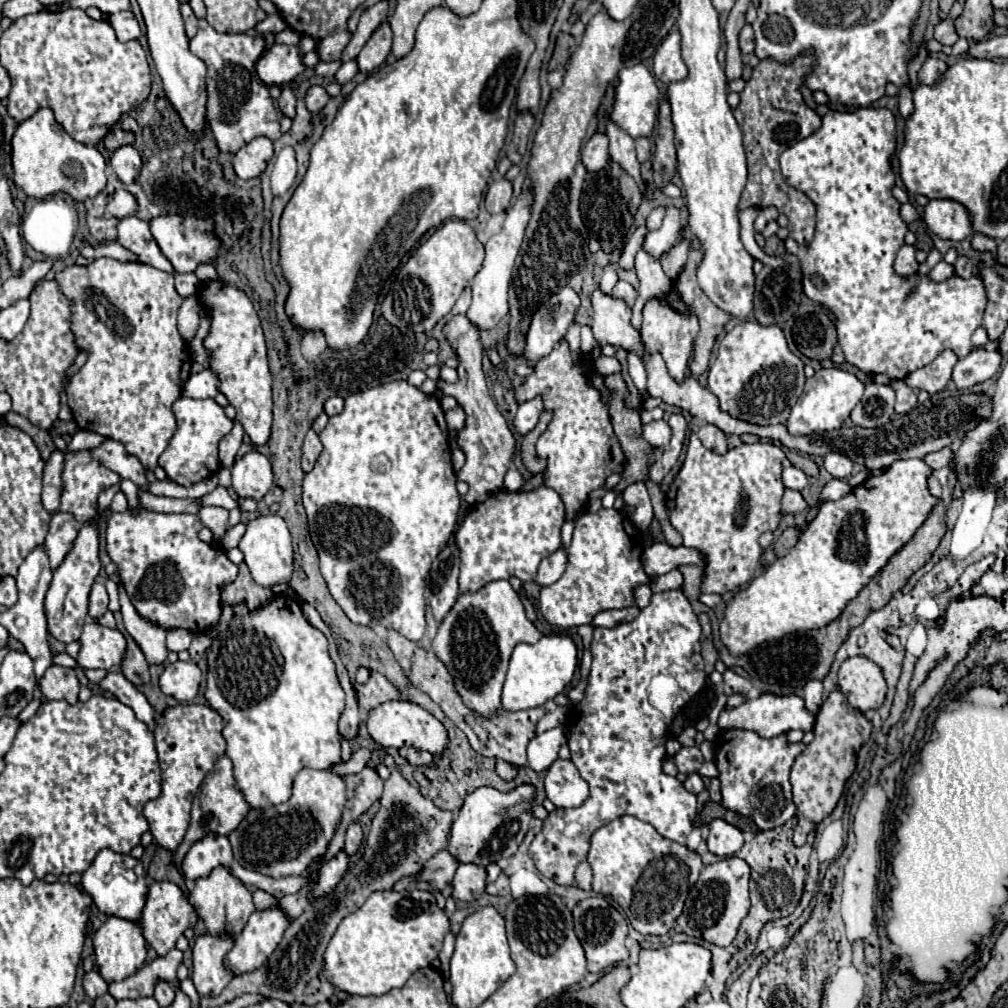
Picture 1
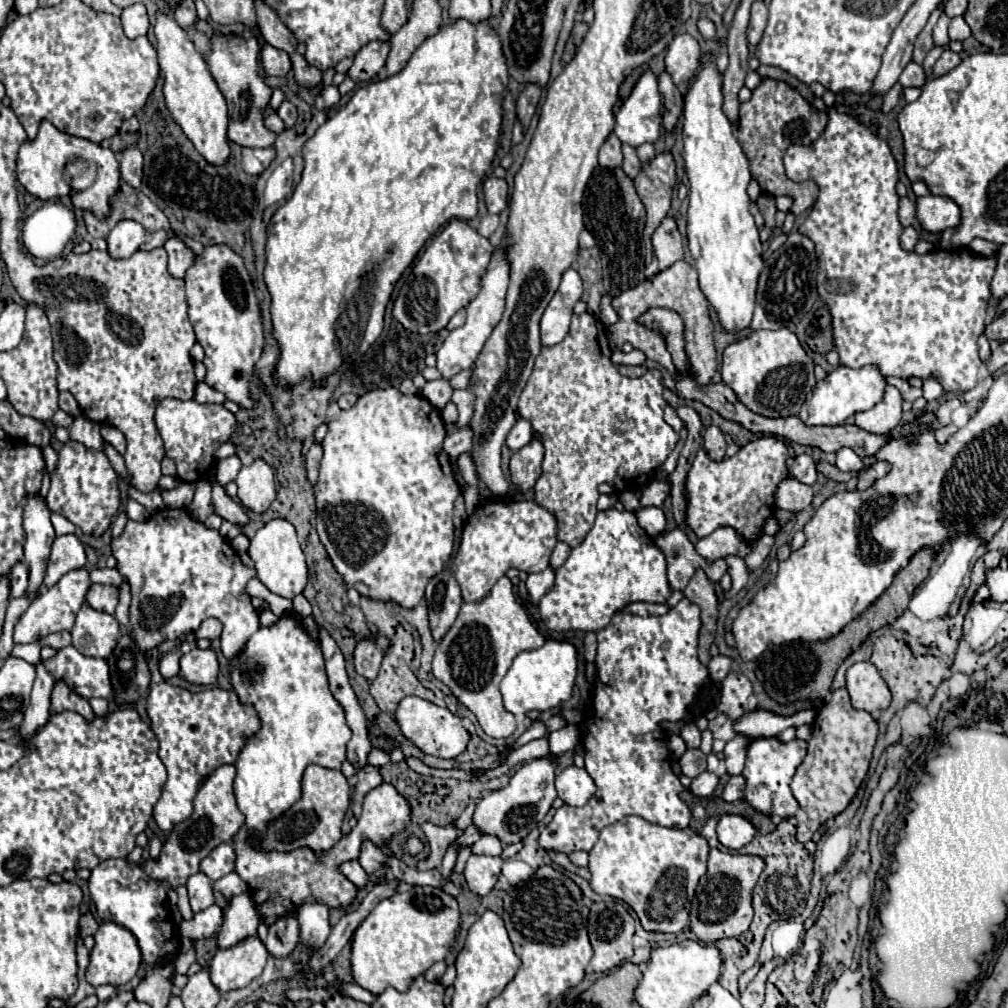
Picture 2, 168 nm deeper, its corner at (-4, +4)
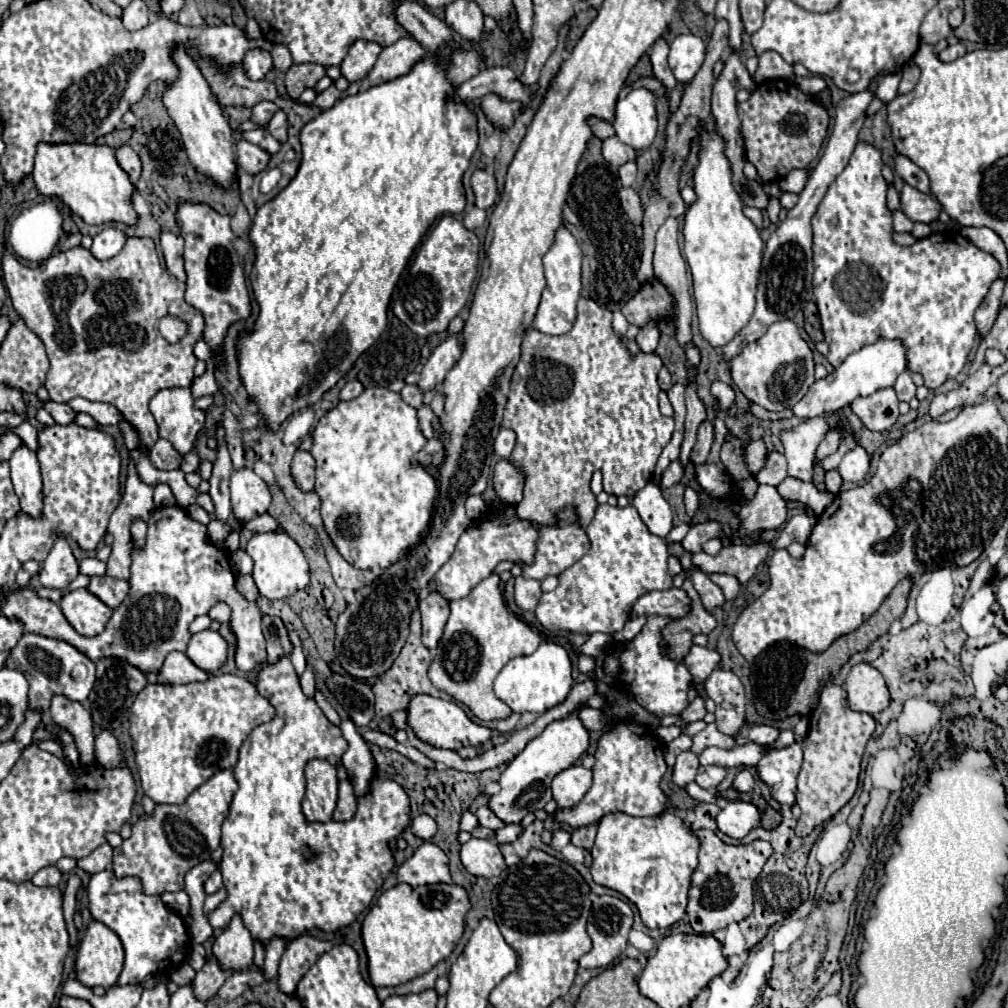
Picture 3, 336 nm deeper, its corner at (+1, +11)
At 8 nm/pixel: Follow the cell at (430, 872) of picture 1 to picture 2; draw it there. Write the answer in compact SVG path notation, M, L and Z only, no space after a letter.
M481 836L473 846L471 852L473 854L491 854L491 856L499 856L503 850L501 842L497 842L497 838L489 838L489 836Z

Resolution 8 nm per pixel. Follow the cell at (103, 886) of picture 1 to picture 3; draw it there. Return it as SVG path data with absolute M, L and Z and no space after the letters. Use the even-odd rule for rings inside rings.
M110 869L100 871L90 879L88 901L92 919L110 927L124 947L124 969L116 985L140 985L148 975L166 975L188 957L190 935L184 919L172 913L158 895L144 895L138 879L116 879ZM102 889L112 889L112 893L102 893Z

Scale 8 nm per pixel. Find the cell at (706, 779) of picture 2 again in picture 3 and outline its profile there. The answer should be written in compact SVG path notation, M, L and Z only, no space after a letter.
M708 765L708 767L700 767L698 775L696 775L696 783L704 789L712 789L718 787L726 777L726 769L718 767L718 765Z

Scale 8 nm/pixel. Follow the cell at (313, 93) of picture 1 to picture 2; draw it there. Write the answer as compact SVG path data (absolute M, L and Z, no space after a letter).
M325 86L317 96L315 96L315 108L319 110L325 110L325 108L331 108L339 102L339 90L337 86Z

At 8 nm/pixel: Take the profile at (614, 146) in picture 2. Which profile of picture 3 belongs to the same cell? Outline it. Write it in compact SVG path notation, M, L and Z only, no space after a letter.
M616 137L602 141L602 155L614 167L620 167L620 165L636 159L636 151L632 151L632 147L620 143Z

